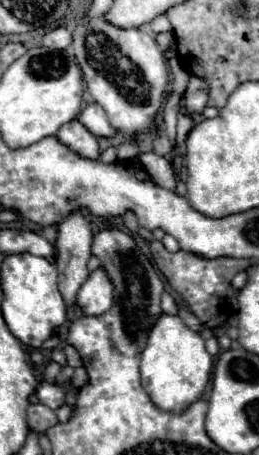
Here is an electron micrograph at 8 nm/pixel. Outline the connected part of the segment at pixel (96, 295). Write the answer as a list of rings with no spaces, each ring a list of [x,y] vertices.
[[[103,268],[93,270],[87,282],[79,288],[77,306],[87,316],[99,316],[113,306],[113,284]]]

